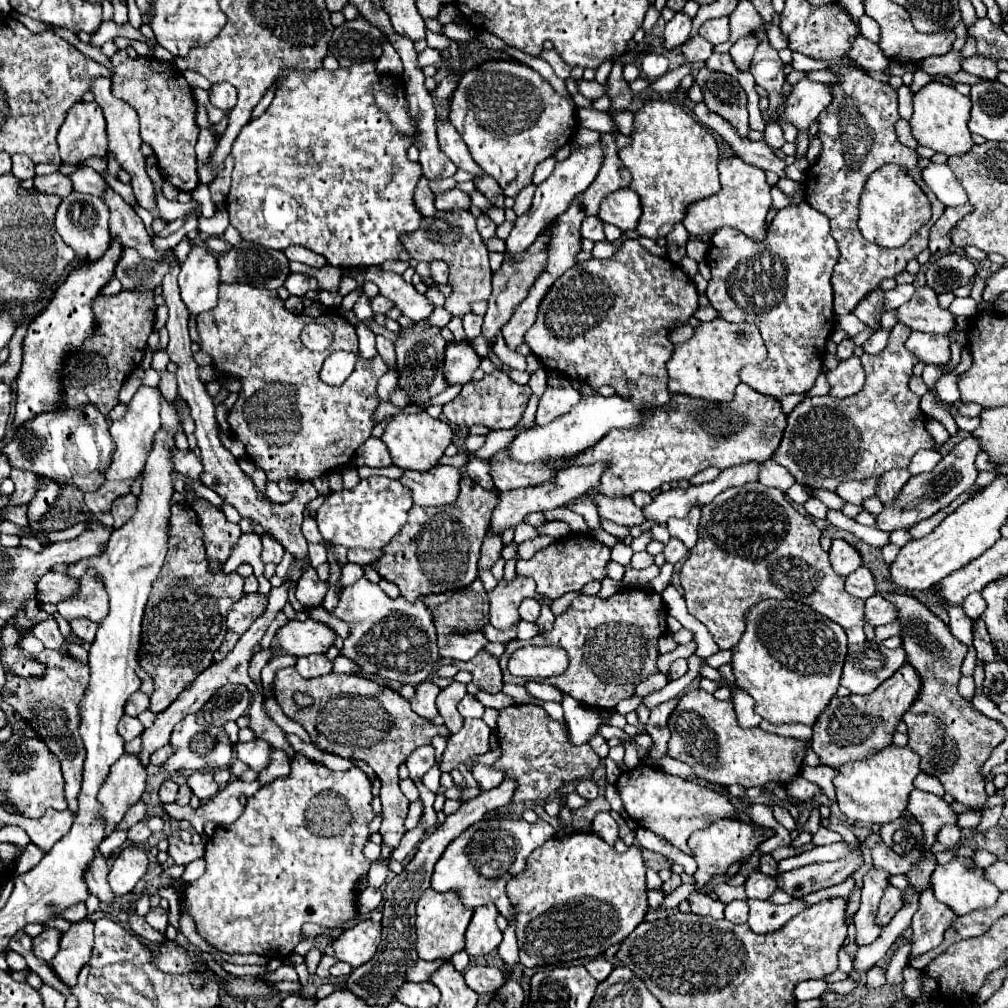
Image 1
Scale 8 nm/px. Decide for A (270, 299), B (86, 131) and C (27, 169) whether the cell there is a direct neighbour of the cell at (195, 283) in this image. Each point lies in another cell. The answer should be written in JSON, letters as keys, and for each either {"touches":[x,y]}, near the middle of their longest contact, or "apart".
{"A":{"touches":[216,302]},"B":"apart","C":"apart"}

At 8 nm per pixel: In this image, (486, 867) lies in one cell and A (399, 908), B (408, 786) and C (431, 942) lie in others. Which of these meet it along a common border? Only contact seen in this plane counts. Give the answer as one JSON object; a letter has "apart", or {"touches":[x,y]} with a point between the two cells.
{"A":{"touches":[447,846]},"B":"apart","C":{"touches":[452,892]}}

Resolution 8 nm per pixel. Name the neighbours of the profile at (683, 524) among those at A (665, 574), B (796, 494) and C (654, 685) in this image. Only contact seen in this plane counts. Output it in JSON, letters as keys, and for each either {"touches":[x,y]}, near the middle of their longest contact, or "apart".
{"A":"apart","B":"apart","C":"apart"}

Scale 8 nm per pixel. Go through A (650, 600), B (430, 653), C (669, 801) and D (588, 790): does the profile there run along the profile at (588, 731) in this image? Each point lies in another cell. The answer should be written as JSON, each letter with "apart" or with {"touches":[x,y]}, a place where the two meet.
{"A":{"touches":[578,701]},"B":"apart","C":"apart","D":"apart"}

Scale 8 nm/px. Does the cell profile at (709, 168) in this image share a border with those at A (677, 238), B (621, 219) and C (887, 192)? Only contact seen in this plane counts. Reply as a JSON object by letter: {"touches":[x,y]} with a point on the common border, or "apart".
{"A":{"touches":[673,228]},"B":{"touches":[640,204]},"C":"apart"}

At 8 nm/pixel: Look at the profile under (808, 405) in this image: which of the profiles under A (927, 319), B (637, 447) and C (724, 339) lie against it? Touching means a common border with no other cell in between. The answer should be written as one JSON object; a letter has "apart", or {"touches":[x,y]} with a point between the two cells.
{"A":{"touches":[906,325]},"B":{"touches":[781,438]},"C":"apart"}

